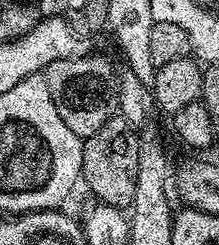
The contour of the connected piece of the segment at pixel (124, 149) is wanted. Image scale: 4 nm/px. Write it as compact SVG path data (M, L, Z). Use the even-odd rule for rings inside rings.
M121 117L109 119L96 133L85 136L82 144L81 182L99 204L126 209L131 206L137 183L138 136L132 124Z

